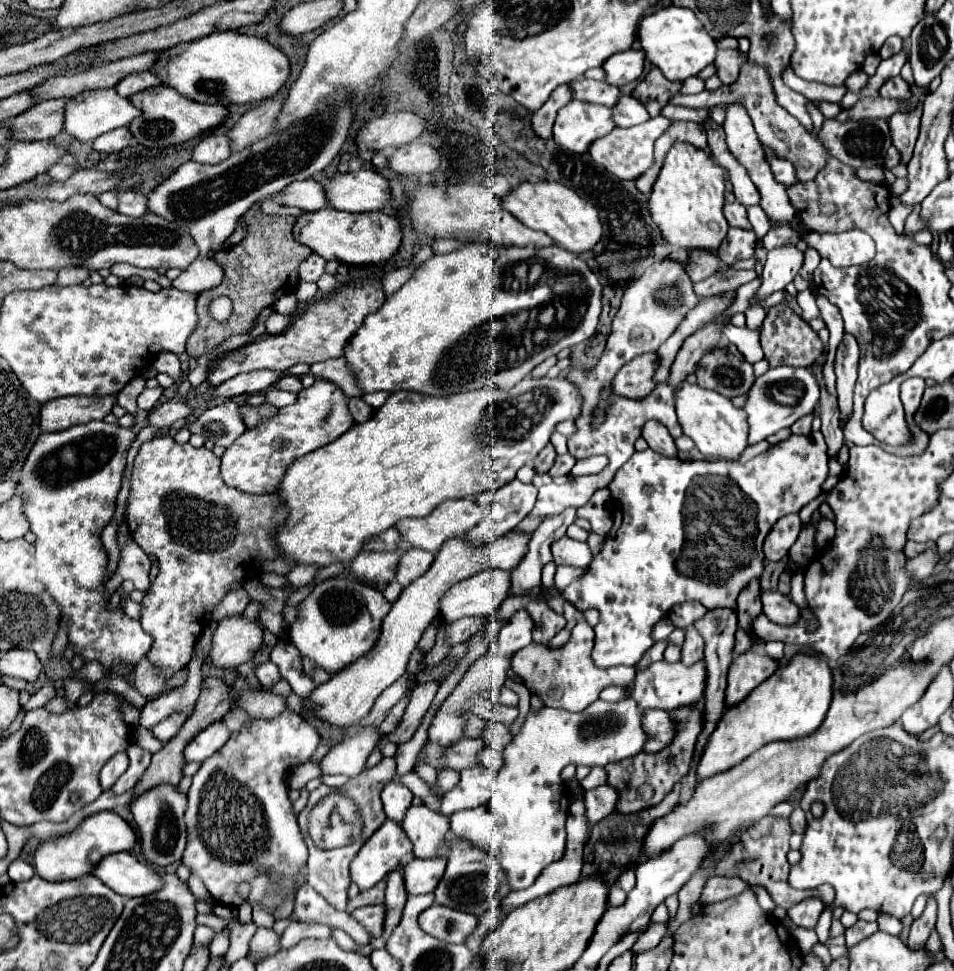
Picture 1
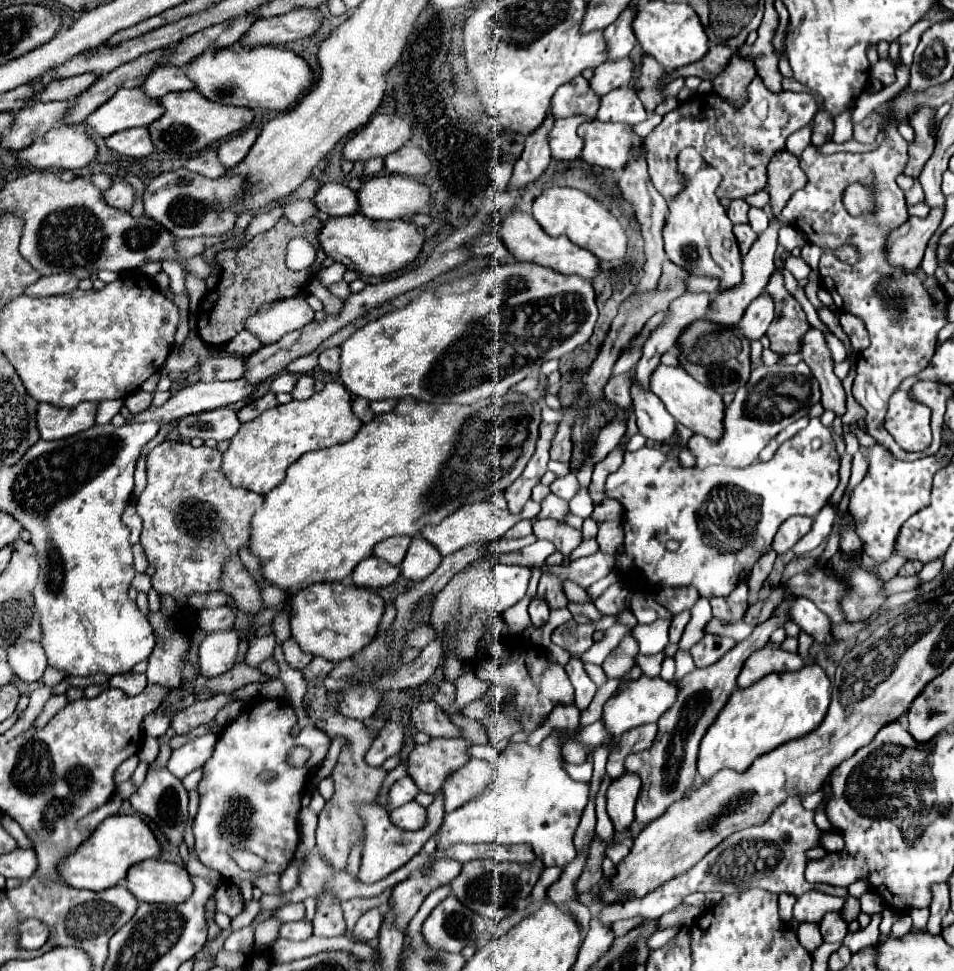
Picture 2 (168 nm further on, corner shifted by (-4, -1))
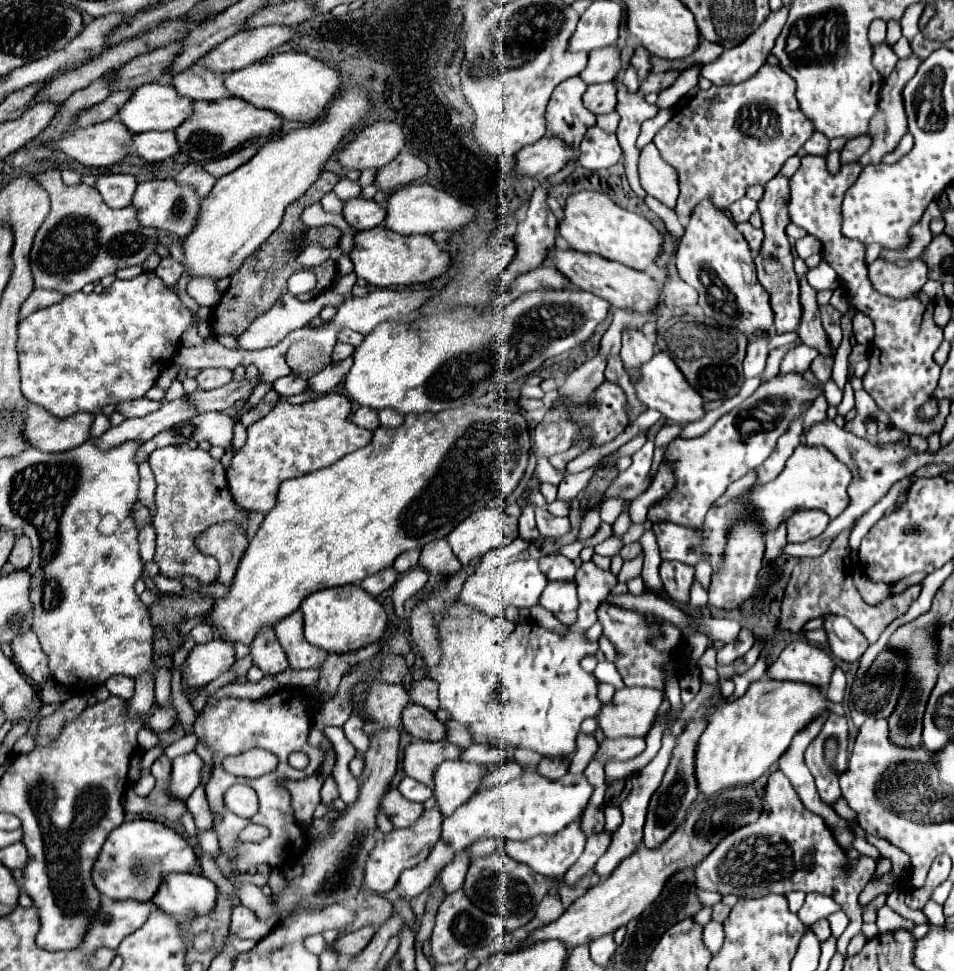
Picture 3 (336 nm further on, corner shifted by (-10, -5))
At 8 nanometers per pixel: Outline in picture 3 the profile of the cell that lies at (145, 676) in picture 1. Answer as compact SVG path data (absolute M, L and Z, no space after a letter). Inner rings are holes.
M116 675L116 677L110 677L104 685L106 685L106 689L108 689L112 695L122 697L122 699L130 699L132 693L134 693L134 679L132 679L132 677Z

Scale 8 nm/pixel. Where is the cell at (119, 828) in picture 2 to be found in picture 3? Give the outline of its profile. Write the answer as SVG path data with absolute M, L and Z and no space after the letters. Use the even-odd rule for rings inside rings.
M138 819L130 823L122 823L116 827L106 839L96 865L92 879L102 895L124 901L152 901L160 883L170 873L194 873L198 869L198 857L192 845L178 835L174 829L148 819Z

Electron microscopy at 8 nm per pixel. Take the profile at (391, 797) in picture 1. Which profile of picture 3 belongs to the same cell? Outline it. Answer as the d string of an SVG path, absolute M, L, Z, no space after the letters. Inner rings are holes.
M404 777L398 785L398 791L408 799L408 801L416 801L416 803L424 803L428 797L432 797L432 789L412 777Z

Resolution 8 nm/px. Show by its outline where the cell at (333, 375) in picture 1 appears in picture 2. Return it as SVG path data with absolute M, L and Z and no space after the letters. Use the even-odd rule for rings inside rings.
M332 347L332 349L326 349L320 353L318 357L320 361L320 367L328 373L338 373L340 371L340 349L338 347Z

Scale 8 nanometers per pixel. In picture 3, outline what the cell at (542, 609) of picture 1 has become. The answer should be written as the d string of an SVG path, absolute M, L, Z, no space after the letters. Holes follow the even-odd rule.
M552 553L552 555L544 555L538 559L540 569L544 569L544 573L548 573L548 579L568 579L576 575L576 565L572 563L572 559L564 557L562 553Z

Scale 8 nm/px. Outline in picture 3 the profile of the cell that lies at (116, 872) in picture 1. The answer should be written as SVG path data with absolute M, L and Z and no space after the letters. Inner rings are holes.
M170 873L152 899L168 915L200 917L216 907L216 885L198 873Z

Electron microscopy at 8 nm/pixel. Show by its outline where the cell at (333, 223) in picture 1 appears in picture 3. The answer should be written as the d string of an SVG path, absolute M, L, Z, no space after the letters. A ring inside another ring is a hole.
M376 227L370 231L360 231L354 237L354 249L350 253L354 263L354 271L358 277L366 279L376 287L398 287L398 285L414 285L414 283L430 283L436 277L444 275L450 265L450 253L442 251L432 237L428 235L398 235L386 227Z

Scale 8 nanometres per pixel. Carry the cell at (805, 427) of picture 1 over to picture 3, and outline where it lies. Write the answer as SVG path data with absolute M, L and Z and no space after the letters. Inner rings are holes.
M830 379L828 383L824 383L824 391L826 391L828 405L838 405L842 401L842 389L838 389L838 385L834 383L834 379Z

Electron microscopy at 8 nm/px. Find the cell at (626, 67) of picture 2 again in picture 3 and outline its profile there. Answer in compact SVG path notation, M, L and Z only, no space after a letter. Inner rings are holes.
M612 81L604 85L590 85L582 95L582 101L584 101L584 107L594 115L610 113L616 107L616 87L612 85Z

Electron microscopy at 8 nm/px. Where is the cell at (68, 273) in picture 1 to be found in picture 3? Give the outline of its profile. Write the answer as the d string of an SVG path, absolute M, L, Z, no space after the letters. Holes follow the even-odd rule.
M34 289L28 299L22 303L22 309L20 309L20 319L26 319L28 315L32 315L34 311L38 309L44 309L52 303L58 303L64 295L62 293L56 293L56 291L48 291L48 289Z

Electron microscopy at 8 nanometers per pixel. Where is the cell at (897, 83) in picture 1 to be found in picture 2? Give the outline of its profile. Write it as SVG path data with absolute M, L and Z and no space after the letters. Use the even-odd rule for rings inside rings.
M880 59L876 65L872 65L870 75L874 75L876 79L880 79L882 85L892 85L892 83L896 81L896 71L894 71L894 67L892 67L888 61L884 61L884 59Z

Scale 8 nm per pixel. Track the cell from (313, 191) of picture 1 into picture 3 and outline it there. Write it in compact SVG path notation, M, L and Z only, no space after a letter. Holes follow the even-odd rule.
M350 199L344 203L344 219L358 231L374 229L384 225L386 207L378 205L374 199Z

